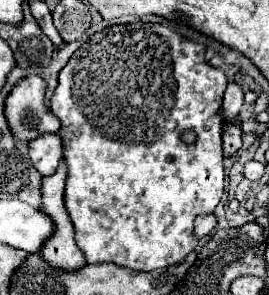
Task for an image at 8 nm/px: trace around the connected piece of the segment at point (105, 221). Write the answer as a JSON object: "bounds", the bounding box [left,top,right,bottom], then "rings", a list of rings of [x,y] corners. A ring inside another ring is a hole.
{"bounds":[50,23,228,272],"rings":[[[124,23],[110,25],[98,33],[94,33],[82,47],[70,57],[66,67],[60,71],[58,87],[50,99],[50,111],[62,121],[58,137],[64,147],[64,163],[68,167],[64,203],[70,213],[76,231],[76,243],[86,255],[86,263],[115,263],[130,267],[133,270],[151,272],[156,269],[180,263],[190,251],[196,249],[198,241],[194,237],[194,219],[200,213],[214,213],[216,205],[224,193],[224,157],[222,157],[222,127],[224,119],[220,115],[222,97],[228,85],[228,79],[220,67],[212,67],[206,61],[206,47],[202,43],[194,43],[184,39],[180,33],[170,29],[164,23]],[[188,129],[196,131],[196,143],[186,145],[180,135]]]}

